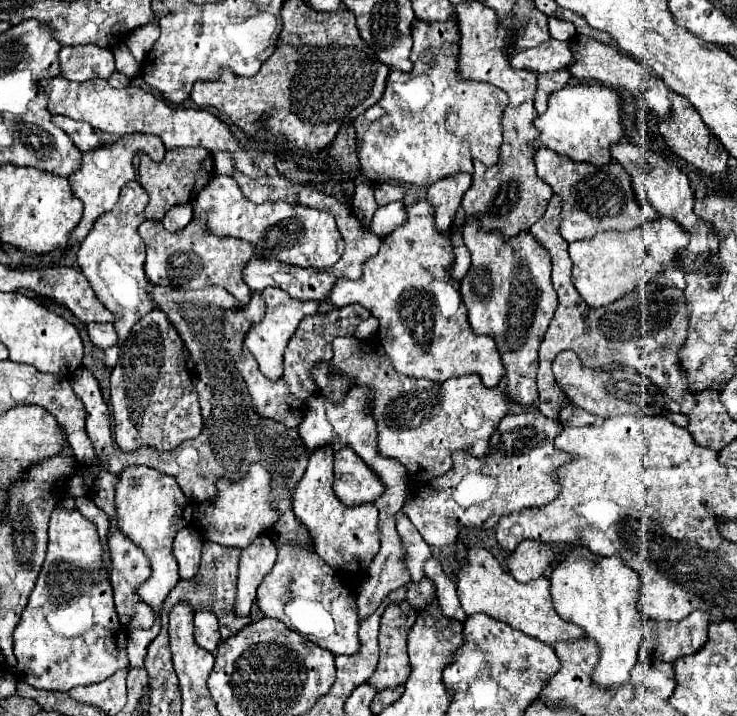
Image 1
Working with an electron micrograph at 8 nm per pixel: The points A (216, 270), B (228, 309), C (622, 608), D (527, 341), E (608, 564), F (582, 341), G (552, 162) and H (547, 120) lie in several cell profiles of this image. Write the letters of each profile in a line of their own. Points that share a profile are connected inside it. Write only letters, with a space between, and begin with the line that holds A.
A
B
C E
D
F
G
H

